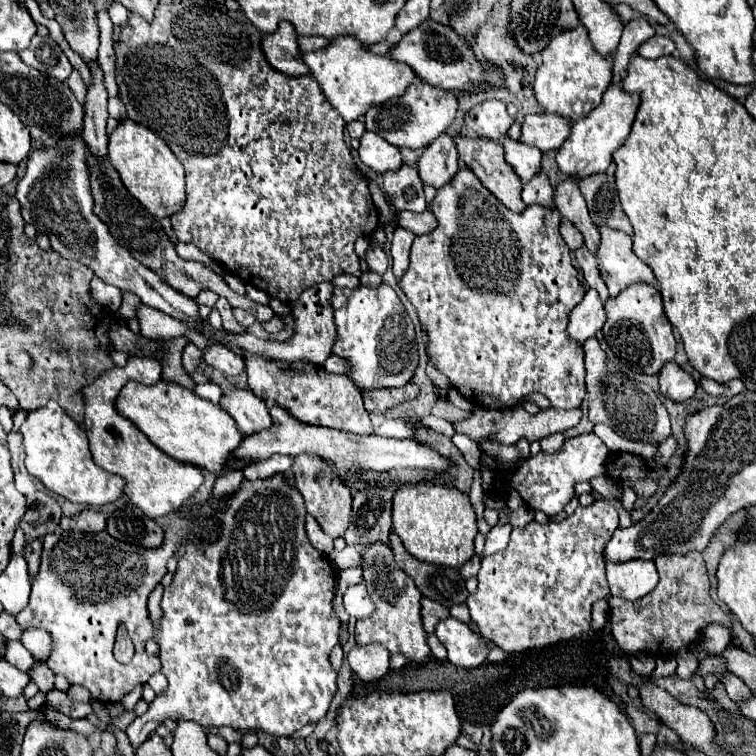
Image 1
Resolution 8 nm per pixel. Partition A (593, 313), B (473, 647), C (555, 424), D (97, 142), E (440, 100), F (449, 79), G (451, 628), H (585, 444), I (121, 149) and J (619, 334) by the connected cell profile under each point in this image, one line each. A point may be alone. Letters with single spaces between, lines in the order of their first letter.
A
B G
C
D
E
F
H
I
J

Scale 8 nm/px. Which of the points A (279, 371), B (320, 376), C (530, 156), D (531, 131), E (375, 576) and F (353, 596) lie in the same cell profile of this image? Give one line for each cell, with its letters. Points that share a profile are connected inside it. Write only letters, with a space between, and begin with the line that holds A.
A B
C
D
E
F

